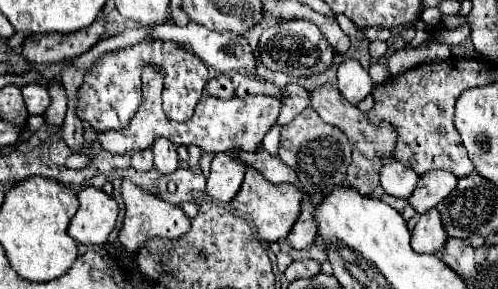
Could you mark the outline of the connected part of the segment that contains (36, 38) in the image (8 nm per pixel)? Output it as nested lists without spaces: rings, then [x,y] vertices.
[[[96,20],[86,30],[74,34],[30,34],[22,44],[22,56],[34,64],[72,60],[88,52],[104,36],[104,20]]]

